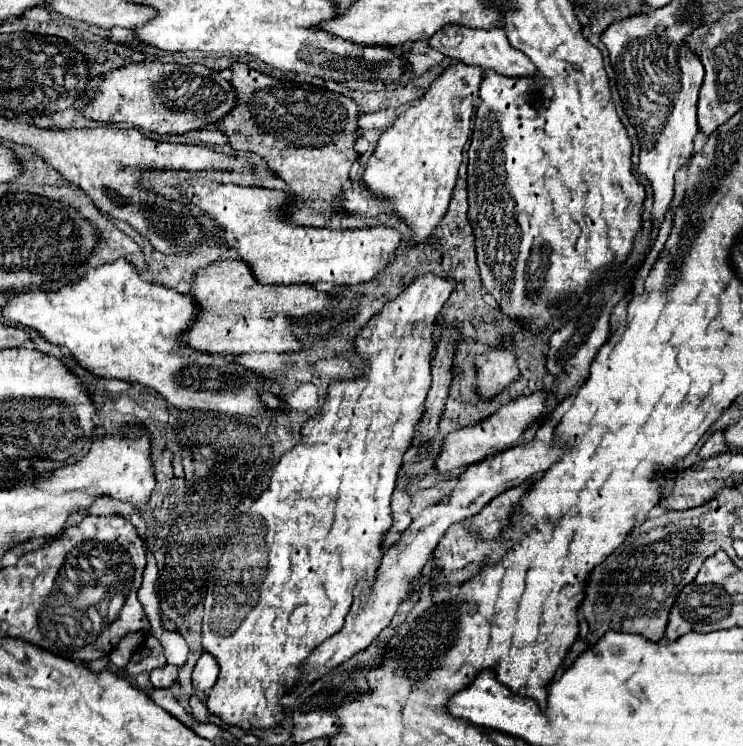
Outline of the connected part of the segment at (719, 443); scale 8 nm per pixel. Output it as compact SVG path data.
M719 429L719 431L715 431L715 433L707 439L707 443L701 447L699 457L701 457L701 459L709 459L709 457L722 454L725 451L725 429Z

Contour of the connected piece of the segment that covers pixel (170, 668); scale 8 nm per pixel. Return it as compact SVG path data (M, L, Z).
M165 665L161 669L155 669L151 673L151 683L153 687L173 687L177 683L177 675L179 675L179 667L177 665Z

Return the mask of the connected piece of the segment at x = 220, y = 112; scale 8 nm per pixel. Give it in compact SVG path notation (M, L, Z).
M143 61L107 73L97 99L85 109L85 117L103 123L127 123L129 127L163 135L215 127L235 105L235 87L219 71L205 65Z

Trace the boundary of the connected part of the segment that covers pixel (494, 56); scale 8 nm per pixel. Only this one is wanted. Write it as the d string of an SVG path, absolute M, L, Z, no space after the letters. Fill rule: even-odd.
M447 25L445 29L441 29L439 33L435 33L429 39L429 45L451 59L463 61L467 65L477 65L485 71L491 69L491 71L495 71L499 75L507 75L507 77L533 77L537 71L525 53L511 47L511 43L507 41L507 35L503 33L501 27L485 31L485 29L471 29L465 25Z

